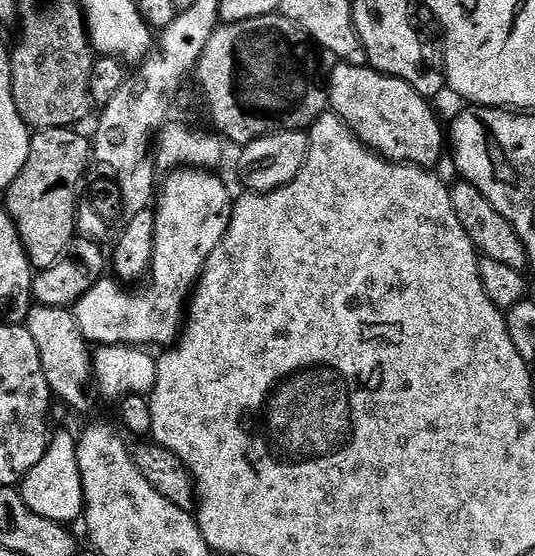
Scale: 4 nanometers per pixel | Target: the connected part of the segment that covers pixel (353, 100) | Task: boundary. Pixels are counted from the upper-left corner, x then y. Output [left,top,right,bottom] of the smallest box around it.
[329,64,445,168]

